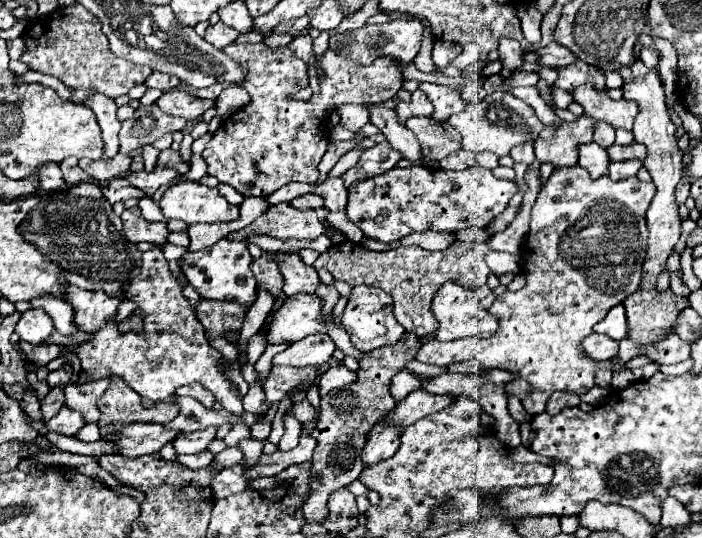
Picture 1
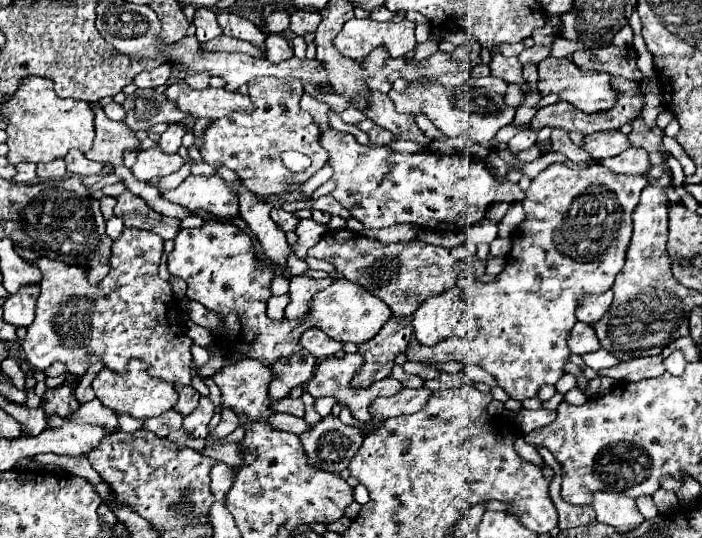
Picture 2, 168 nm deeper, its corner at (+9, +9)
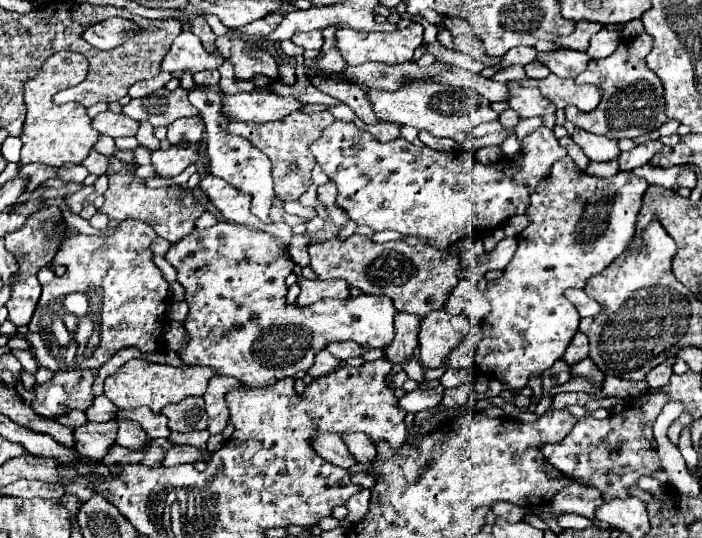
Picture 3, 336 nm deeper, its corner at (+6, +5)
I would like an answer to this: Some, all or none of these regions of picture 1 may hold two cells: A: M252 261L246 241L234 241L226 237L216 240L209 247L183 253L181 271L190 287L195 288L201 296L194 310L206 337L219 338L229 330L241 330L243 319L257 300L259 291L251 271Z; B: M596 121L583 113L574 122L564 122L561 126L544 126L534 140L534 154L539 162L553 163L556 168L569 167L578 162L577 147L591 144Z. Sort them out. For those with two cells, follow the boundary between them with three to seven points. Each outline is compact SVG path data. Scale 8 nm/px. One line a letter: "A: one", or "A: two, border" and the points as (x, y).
A: two, border (201, 299), (232, 300), (248, 309)
B: one

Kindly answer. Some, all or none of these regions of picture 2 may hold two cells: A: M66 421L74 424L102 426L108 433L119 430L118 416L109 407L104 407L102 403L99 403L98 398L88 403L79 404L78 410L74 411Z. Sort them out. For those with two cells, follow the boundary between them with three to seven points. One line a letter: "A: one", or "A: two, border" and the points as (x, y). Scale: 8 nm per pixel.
A: one

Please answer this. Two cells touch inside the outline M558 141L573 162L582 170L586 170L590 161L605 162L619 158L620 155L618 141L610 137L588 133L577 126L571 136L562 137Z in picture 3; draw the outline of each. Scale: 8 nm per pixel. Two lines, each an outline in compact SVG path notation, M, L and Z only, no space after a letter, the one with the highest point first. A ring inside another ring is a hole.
M575 126L571 140L584 151L590 161L605 162L619 158L618 141L614 141L610 137L588 133L588 131Z
M571 136L562 137L562 139L558 139L558 141L561 147L564 147L567 151L569 157L573 159L573 162L575 162L580 169L586 170L586 167L589 166L590 159L588 159L584 151L571 140Z

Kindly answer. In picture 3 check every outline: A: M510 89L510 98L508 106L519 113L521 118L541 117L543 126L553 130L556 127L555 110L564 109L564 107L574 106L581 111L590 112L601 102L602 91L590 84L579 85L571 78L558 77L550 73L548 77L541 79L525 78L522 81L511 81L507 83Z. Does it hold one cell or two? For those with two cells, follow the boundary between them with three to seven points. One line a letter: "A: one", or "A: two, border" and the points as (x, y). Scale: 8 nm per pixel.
A: two, border (517, 82), (522, 86), (535, 87), (556, 107)

